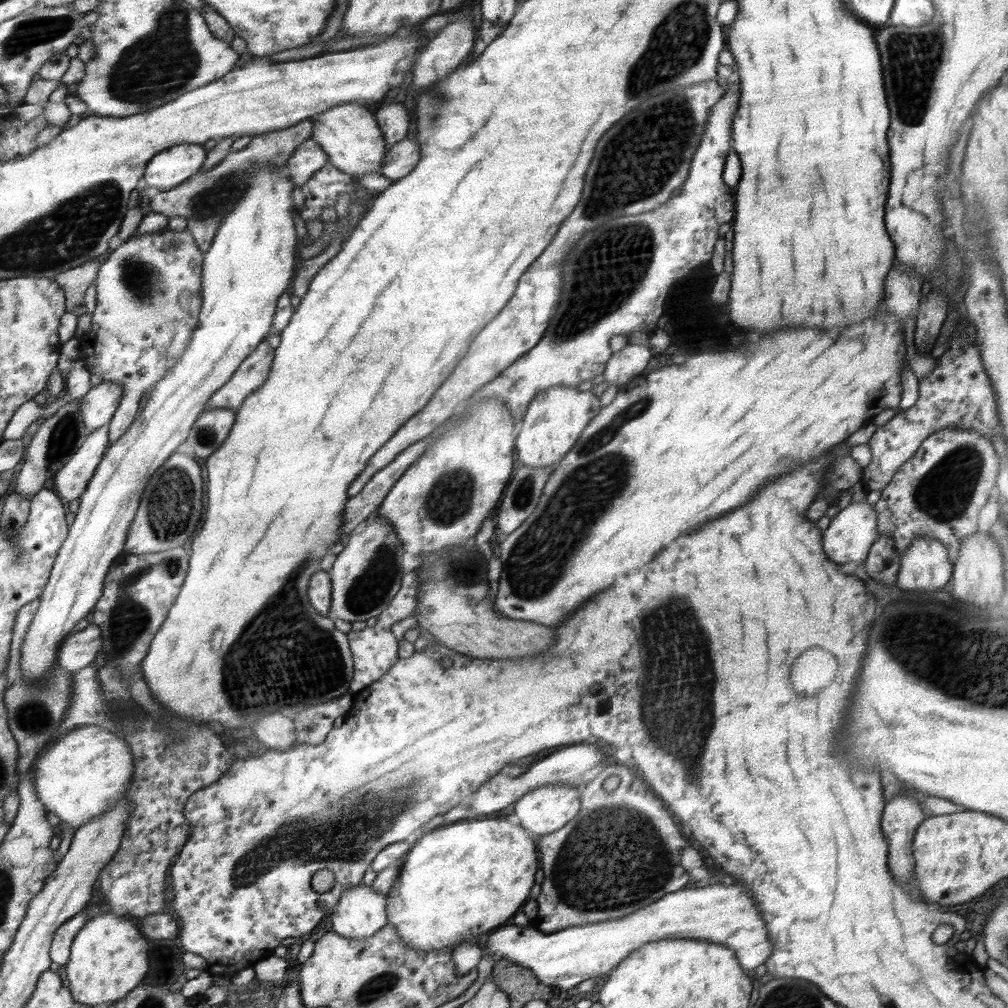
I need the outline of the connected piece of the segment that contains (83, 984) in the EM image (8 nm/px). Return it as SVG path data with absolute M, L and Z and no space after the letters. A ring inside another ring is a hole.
M100 912L78 932L70 948L70 957L62 972L76 1003L108 1007L134 990L148 972L146 940L138 928L112 912Z

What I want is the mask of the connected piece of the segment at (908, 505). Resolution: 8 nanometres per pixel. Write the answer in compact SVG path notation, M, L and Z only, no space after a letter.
M945 428L924 439L914 456L894 474L891 484L883 489L875 504L879 518L878 537L883 534L892 536L895 549L901 557L908 546L919 536L935 538L948 549L949 561L954 565L960 552L961 542L978 530L978 512L980 508L993 500L993 490L1000 470L1000 457L990 438L975 430L963 428Z

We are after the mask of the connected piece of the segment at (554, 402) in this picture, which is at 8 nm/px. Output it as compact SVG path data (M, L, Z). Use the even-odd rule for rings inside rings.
M552 386L546 389L530 404L524 416L516 439L519 460L522 465L544 468L554 467L567 457L576 441L592 420L598 416L600 402L592 392L578 392L578 386Z

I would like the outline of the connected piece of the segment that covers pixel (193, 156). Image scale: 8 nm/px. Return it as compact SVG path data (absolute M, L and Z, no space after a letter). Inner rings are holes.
M180 143L171 146L170 149L163 150L162 153L152 157L147 165L147 172L144 173L143 187L154 187L162 191L174 189L175 186L182 185L184 180L190 180L198 170L203 170L207 160L206 152L200 143Z

